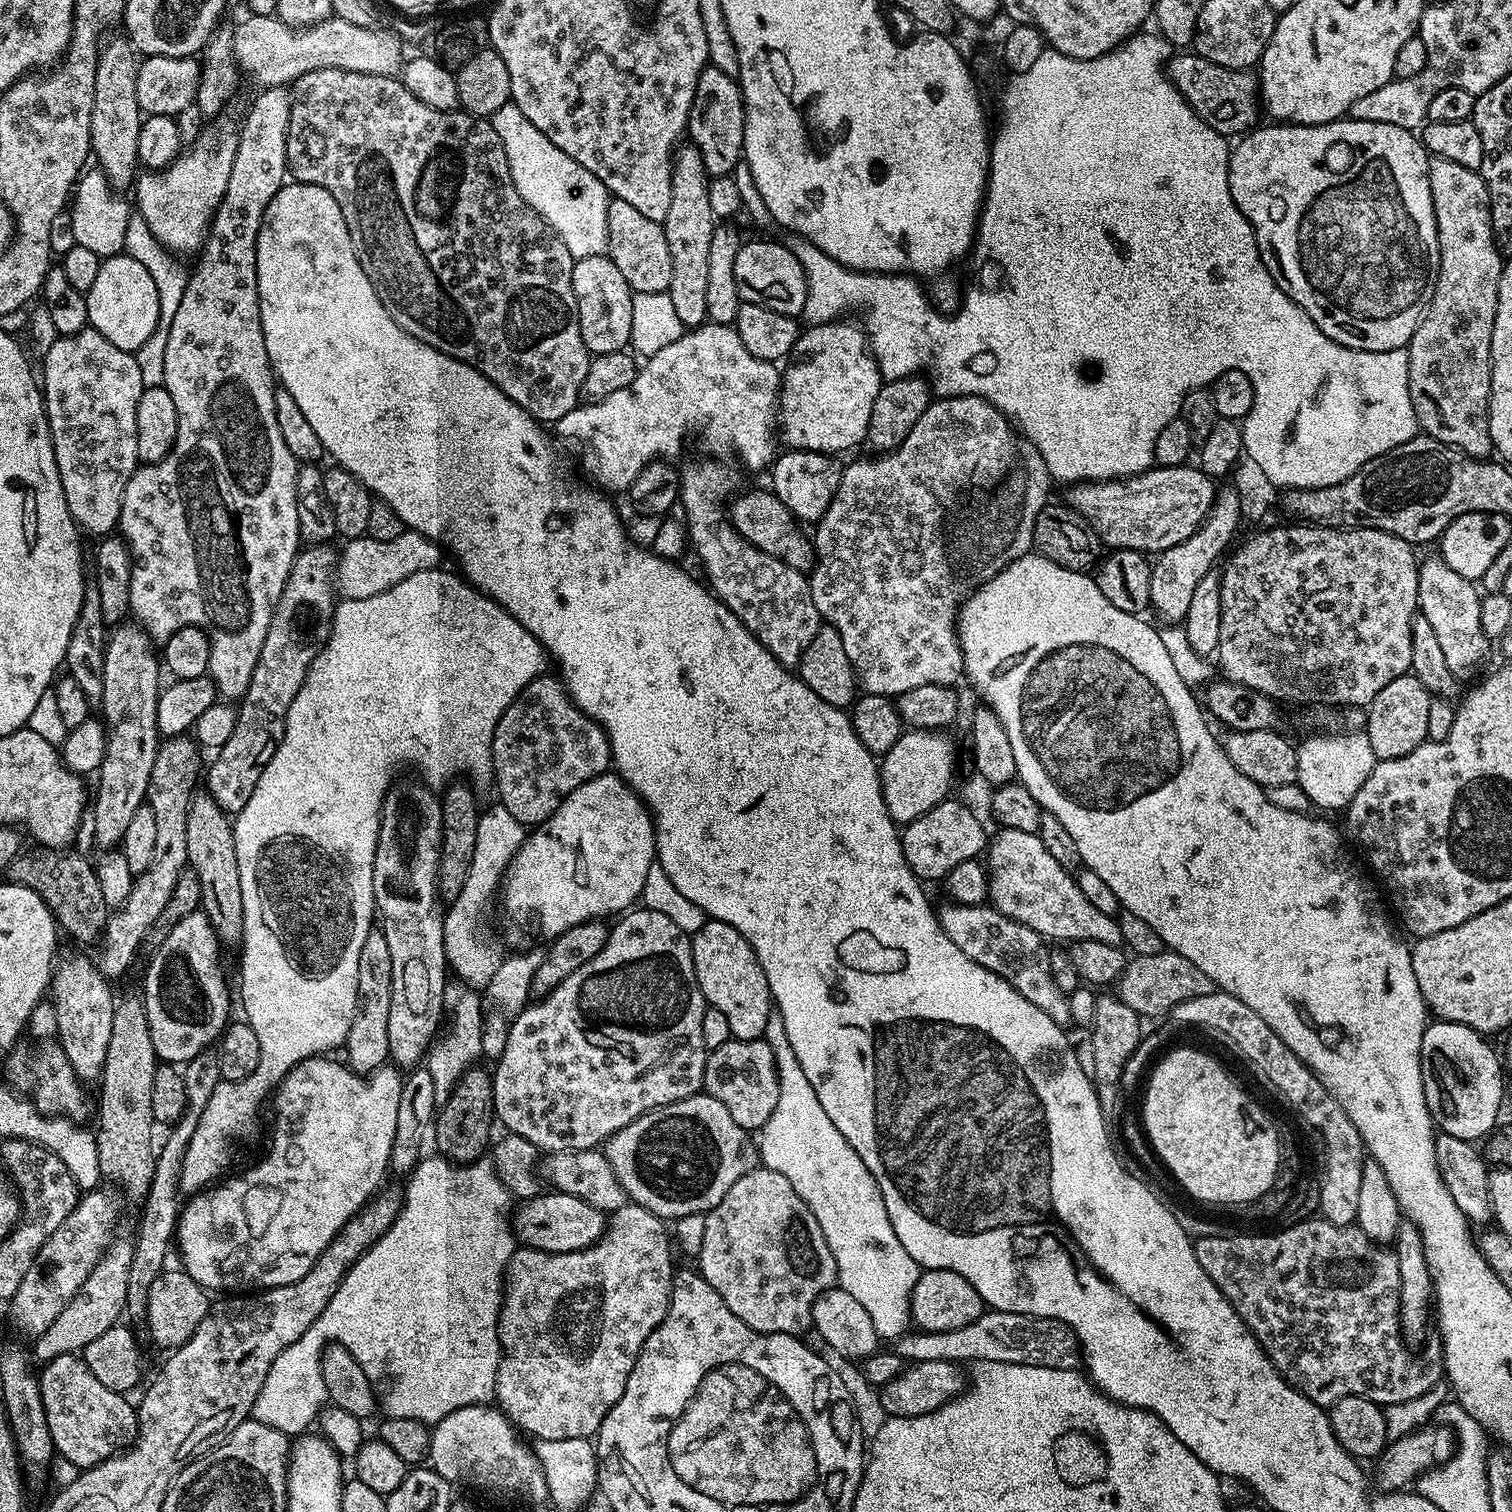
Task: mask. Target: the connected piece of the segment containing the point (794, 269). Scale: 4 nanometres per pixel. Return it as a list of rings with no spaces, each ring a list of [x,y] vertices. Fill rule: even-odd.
[[[768,240],[741,243],[734,260],[734,282],[737,284],[737,293],[743,303],[757,304],[793,318],[803,313],[808,293],[804,265],[780,244],[771,244]]]

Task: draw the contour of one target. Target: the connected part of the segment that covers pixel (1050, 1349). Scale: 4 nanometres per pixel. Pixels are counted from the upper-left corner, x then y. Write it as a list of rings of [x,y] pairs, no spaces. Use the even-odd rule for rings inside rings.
[[[985,1310],[979,1318],[974,1322],[970,1322],[966,1326],[962,1326],[958,1330],[950,1330],[949,1332],[922,1332],[917,1331],[916,1336],[913,1334],[905,1334],[897,1336],[894,1340],[894,1351],[897,1356],[901,1356],[906,1362],[915,1362],[918,1360],[951,1360],[953,1362],[965,1362],[964,1360],[972,1360],[971,1362],[979,1362],[985,1360],[986,1362],[1002,1362],[1003,1364],[1025,1364],[1031,1368],[1063,1368],[1065,1370],[1072,1370],[1077,1367],[1076,1363],[1081,1363],[1082,1348],[1078,1343],[1075,1332],[1064,1324],[1057,1324],[1054,1320],[1038,1320],[1034,1316],[1014,1316],[1011,1312],[998,1312],[995,1310]]]

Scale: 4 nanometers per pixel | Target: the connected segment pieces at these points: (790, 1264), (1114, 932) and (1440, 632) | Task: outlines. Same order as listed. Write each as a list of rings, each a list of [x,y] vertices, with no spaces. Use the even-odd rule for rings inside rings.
[[[763,1166],[745,1171],[744,1175],[726,1190],[724,1197],[705,1217],[705,1234],[702,1236],[701,1252],[698,1255],[698,1271],[705,1284],[714,1286],[738,1320],[756,1332],[773,1332],[800,1336],[812,1328],[812,1307],[827,1288],[837,1283],[836,1263],[826,1246],[826,1238],[812,1217],[808,1203],[804,1201],[774,1170]]]
[[[1000,828],[997,833],[993,840],[991,837],[986,848],[991,907],[997,908],[1014,922],[1020,922],[1022,926],[1030,926],[1030,930],[1049,941],[1122,940],[1122,930],[1115,924],[1117,921],[1094,910],[1094,906],[1086,902],[1082,890],[1078,890],[1073,873],[1054,862],[1050,850],[1042,846],[1037,833],[1013,828]]]
[[[1433,556],[1419,563],[1419,613],[1434,629],[1445,655],[1446,666],[1457,680],[1466,682],[1490,652],[1490,640],[1481,628],[1481,595],[1473,581],[1462,578],[1446,566],[1443,559]]]

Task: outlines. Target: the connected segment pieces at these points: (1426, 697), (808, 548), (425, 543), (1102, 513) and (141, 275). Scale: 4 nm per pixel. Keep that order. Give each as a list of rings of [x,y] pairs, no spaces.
[[[1410,672],[1399,676],[1379,691],[1368,706],[1364,727],[1377,760],[1405,757],[1427,741],[1427,716],[1430,714],[1431,700],[1431,693]]]
[[[771,491],[742,492],[730,504],[730,519],[736,533],[747,544],[752,544],[758,550],[778,558],[786,566],[798,572],[807,573],[814,563],[814,544],[809,537],[807,540],[800,533],[801,525],[794,519],[787,506]]]
[[[411,530],[398,534],[398,538],[390,542],[378,542],[365,534],[357,540],[347,541],[343,546],[344,549],[339,549],[334,569],[334,588],[345,600],[374,598],[374,594],[382,594],[398,586],[402,578],[410,578],[410,574],[418,574],[427,568],[439,568],[442,564],[441,545],[421,532]]]
[[[1153,466],[1137,476],[1123,480],[1098,480],[1081,482],[1067,489],[1067,507],[1079,514],[1084,523],[1100,538],[1101,545],[1109,549],[1129,548],[1145,554],[1159,554],[1178,542],[1186,542],[1208,516],[1218,493],[1217,481],[1208,476],[1199,466],[1181,466],[1179,468],[1162,468]]]
[[[125,254],[101,259],[98,278],[86,294],[88,323],[118,350],[135,354],[154,334],[159,318],[158,290],[142,263]]]

